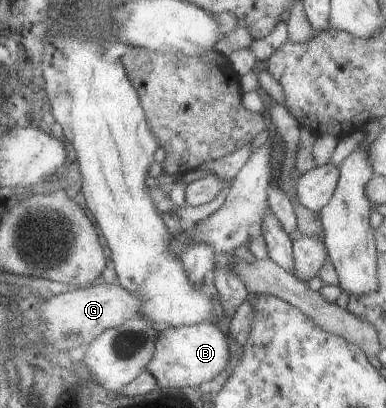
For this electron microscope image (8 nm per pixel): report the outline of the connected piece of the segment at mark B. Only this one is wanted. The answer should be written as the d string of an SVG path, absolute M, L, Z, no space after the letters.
M209 321L188 326L167 326L156 341L156 353L146 369L156 377L159 386L185 389L217 377L236 351L230 336Z

